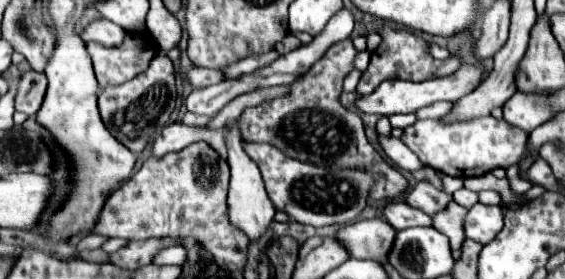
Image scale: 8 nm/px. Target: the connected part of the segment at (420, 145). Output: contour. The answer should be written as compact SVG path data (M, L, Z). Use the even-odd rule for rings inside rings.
M493 116L451 124L443 124L439 120L417 120L413 126L405 128L401 140L419 156L423 164L433 166L447 176L469 178L483 176L495 168L507 170L517 164L525 152L527 132Z

